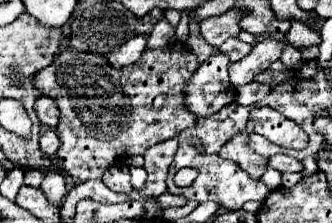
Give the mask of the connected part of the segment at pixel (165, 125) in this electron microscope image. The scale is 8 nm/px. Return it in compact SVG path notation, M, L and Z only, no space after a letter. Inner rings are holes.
M175 42L167 48L145 50L137 64L129 64L119 70L109 66L107 60L97 54L77 50L65 50L63 54L59 54L51 66L35 74L35 88L53 98L61 110L61 118L55 128L61 142L57 150L59 166L79 182L87 182L93 178L101 178L105 168L121 162L123 158L143 154L153 144L177 138L181 130L195 124L195 116L183 106L183 88L197 68L197 56L181 42Z

